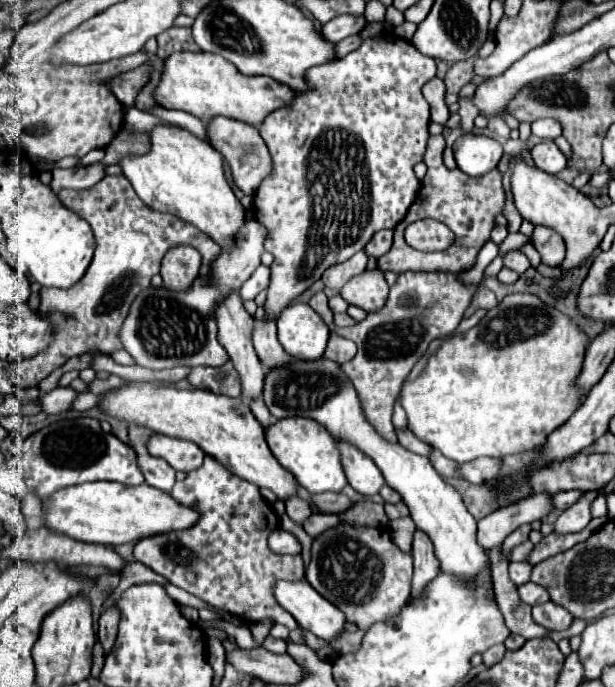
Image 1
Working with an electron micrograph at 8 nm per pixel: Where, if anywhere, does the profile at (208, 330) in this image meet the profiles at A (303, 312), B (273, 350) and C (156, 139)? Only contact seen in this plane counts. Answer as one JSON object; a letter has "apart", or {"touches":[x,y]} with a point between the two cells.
{"A":"apart","B":"apart","C":{"touches":[234,235]}}

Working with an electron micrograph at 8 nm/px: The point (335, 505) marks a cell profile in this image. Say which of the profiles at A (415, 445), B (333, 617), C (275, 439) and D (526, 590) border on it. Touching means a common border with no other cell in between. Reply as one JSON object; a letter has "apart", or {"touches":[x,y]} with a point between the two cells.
{"A":"apart","B":"apart","C":{"touches":[328,491]},"D":"apart"}

